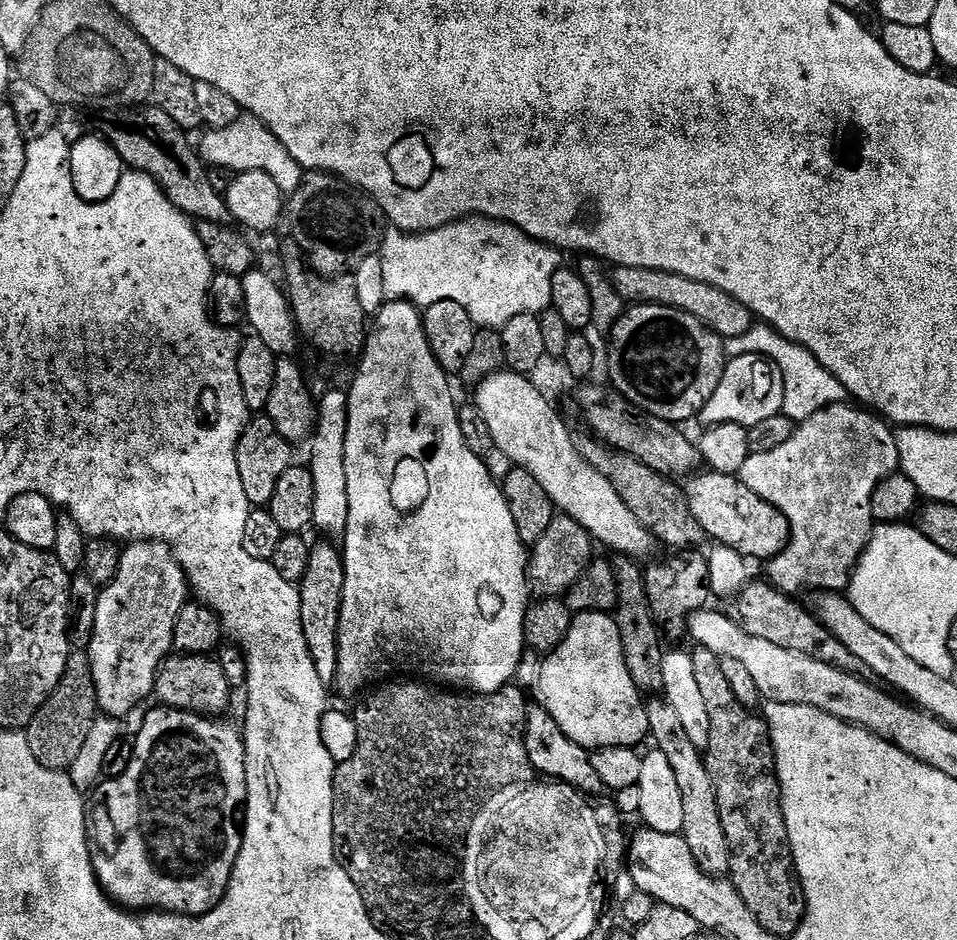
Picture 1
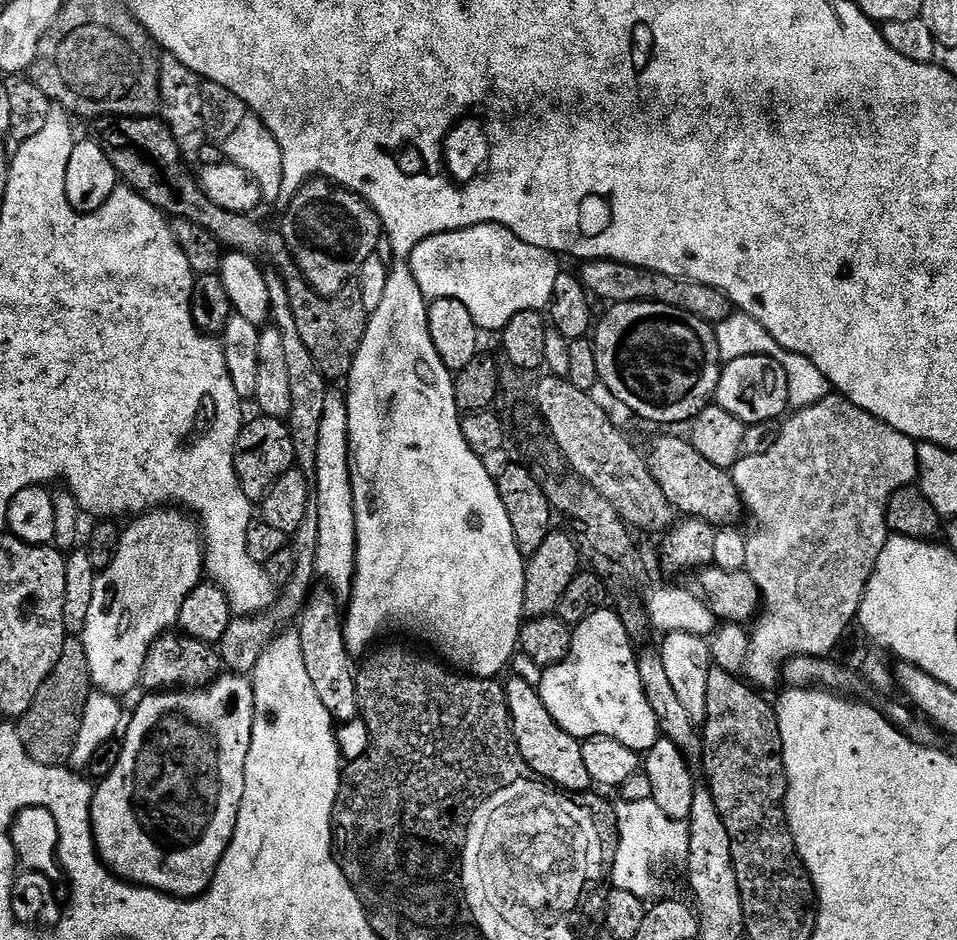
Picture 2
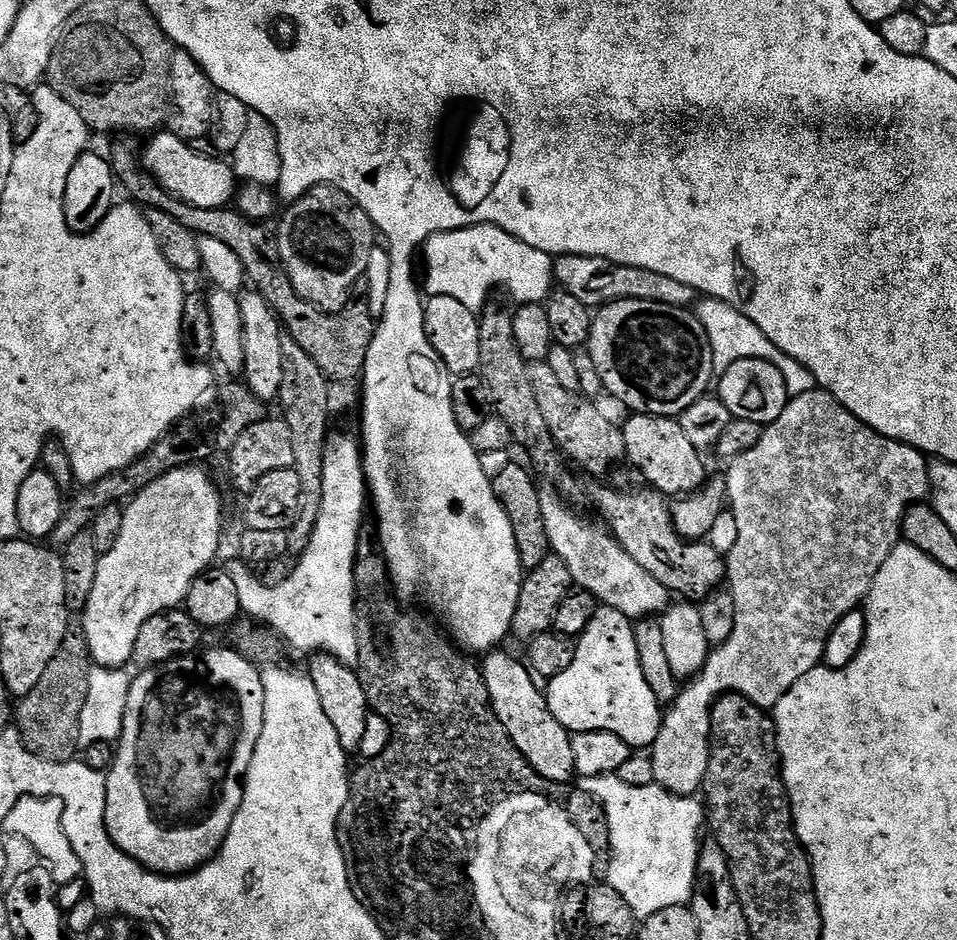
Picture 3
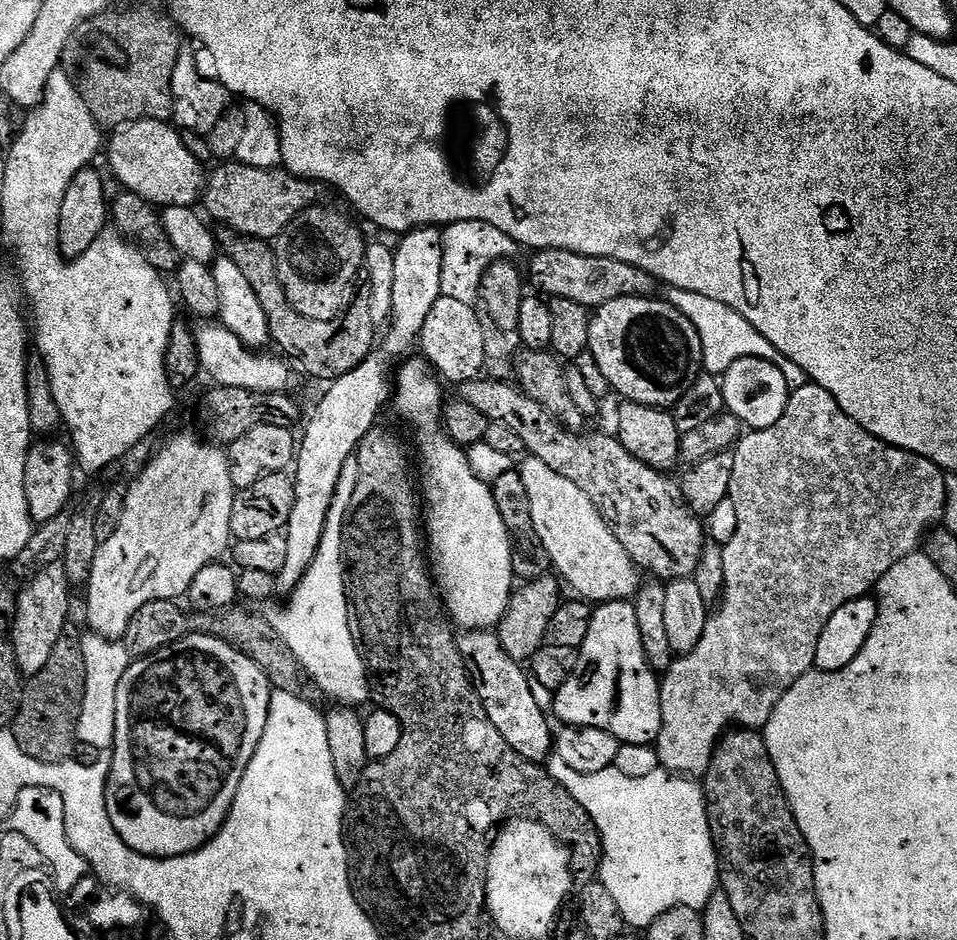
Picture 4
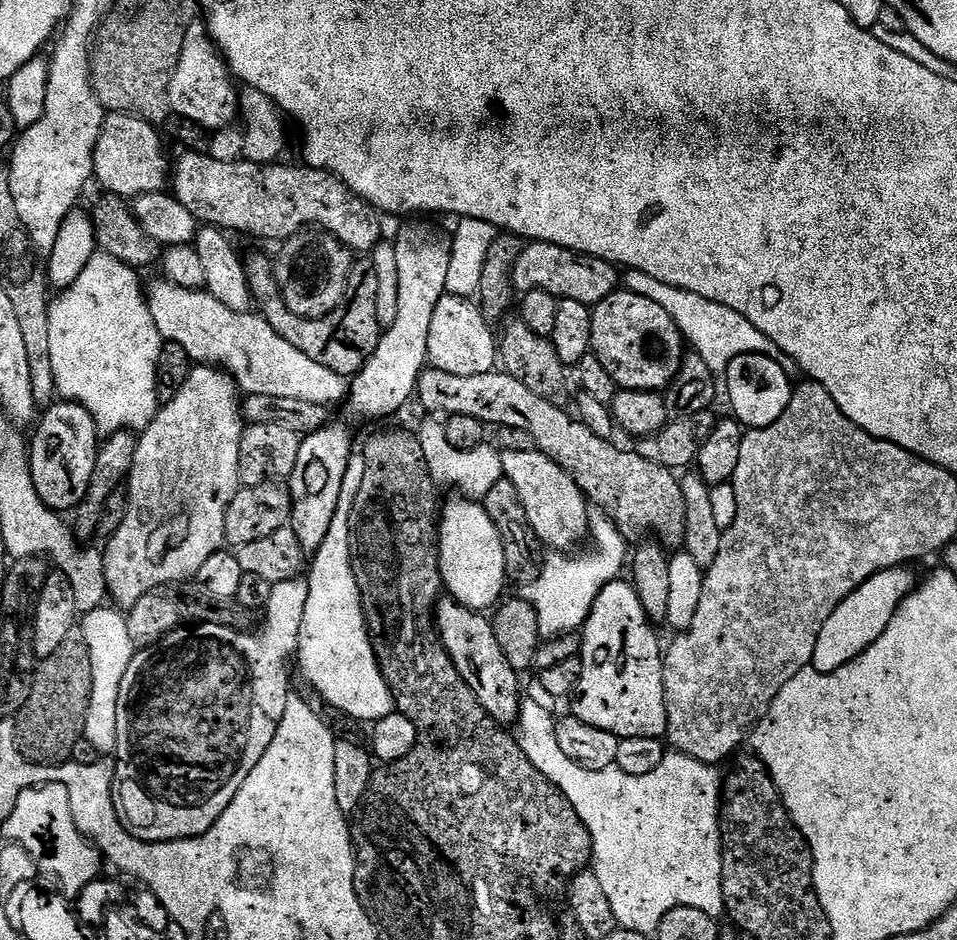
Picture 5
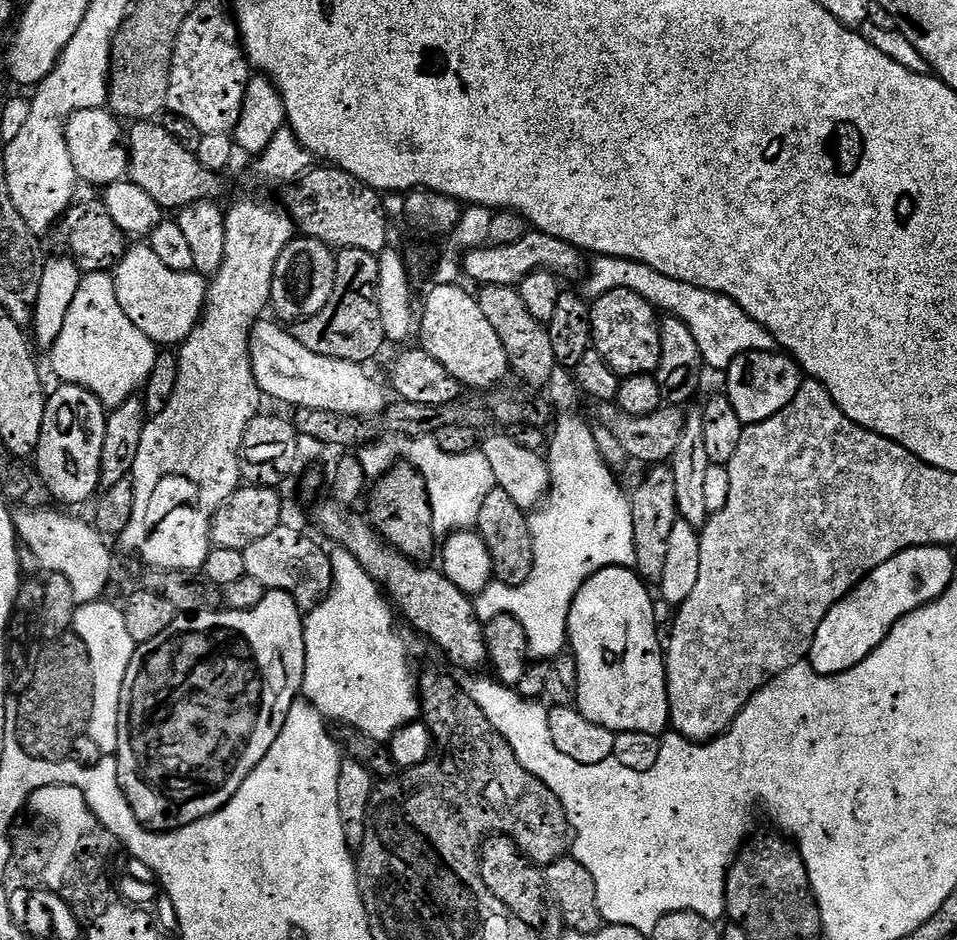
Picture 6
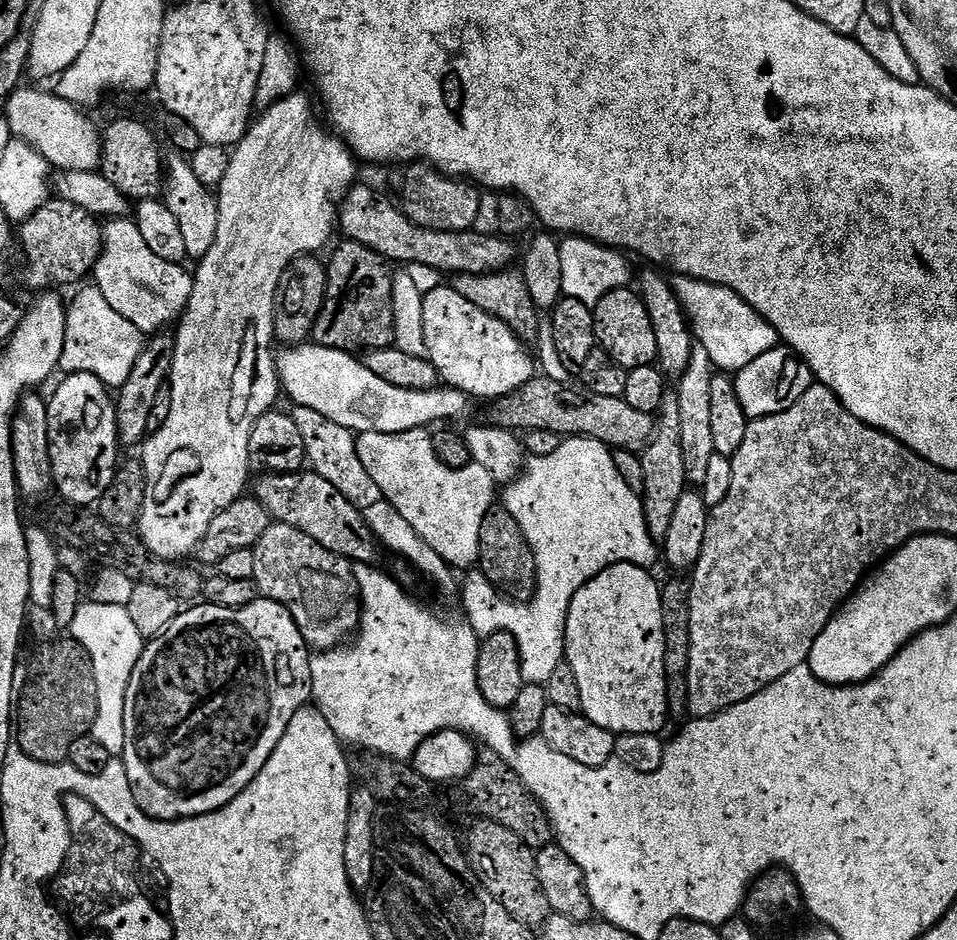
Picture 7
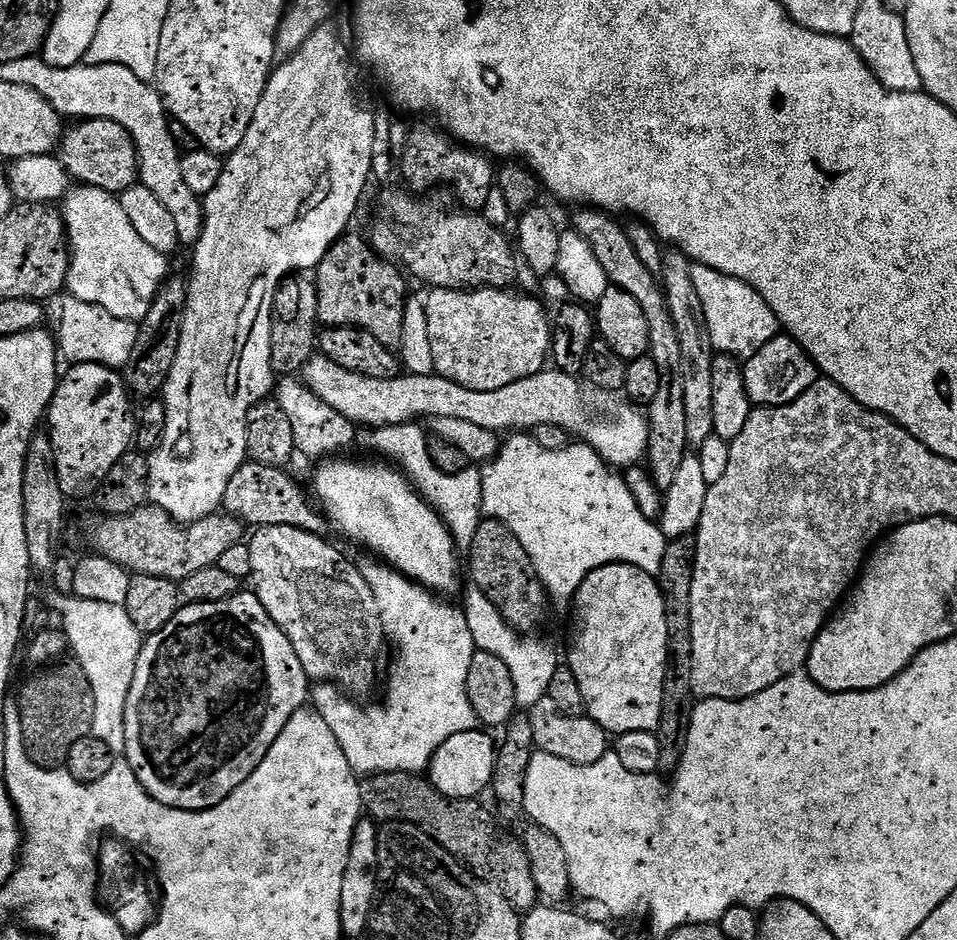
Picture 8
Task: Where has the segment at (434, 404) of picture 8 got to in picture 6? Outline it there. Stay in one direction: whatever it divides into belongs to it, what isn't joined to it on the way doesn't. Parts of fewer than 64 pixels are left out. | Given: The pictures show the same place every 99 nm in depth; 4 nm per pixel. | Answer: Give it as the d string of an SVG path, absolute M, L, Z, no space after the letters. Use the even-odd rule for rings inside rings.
M261 318L252 325L250 340L252 369L261 393L265 397L273 396L284 404L292 404L293 409L326 410L343 416L361 418L381 415L388 407L389 389L385 385L384 389L367 372L369 369L365 365L314 354L314 350L306 350L302 342L292 337L287 327L276 324L271 324L268 318Z

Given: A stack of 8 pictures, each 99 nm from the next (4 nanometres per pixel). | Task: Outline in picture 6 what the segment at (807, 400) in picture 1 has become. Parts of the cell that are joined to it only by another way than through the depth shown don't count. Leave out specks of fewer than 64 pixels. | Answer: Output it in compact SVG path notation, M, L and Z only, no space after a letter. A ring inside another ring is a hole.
M596 256L593 261L587 269L588 281L583 288L589 297L595 298L610 290L630 290L661 313L682 318L690 334L694 334L694 342L698 342L698 350L702 350L702 358L709 369L727 370L734 358L747 352L777 351L777 342L768 329L754 322L754 318L750 318L750 314L746 314L746 310L728 296L690 286L690 282L682 282L678 278L666 278L666 274L658 274L658 270L642 262L617 256Z

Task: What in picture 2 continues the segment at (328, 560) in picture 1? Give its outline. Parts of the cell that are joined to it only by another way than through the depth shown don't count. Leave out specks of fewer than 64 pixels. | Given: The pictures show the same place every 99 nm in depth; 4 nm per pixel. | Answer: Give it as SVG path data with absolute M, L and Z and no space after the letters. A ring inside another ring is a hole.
M316 594L309 599L298 617L298 635L302 642L302 662L306 662L306 671L310 673L314 691L318 693L318 698L322 698L322 706L326 706L333 721L345 724L360 716L356 685L358 668L354 657L348 653L341 605L339 608L335 604L337 601L331 595L328 596Z

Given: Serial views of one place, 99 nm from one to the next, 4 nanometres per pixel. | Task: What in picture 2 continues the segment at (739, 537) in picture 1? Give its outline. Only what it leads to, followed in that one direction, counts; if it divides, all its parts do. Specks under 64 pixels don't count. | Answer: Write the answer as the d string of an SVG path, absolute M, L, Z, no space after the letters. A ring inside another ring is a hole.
M660 436L653 442L652 449L646 452L646 459L658 486L662 486L662 494L666 494L677 513L688 518L706 520L713 526L720 526L725 522L732 526L741 523L740 515L743 517L746 509L736 483L725 469L706 462L706 458L702 458L702 454L694 450L691 439Z

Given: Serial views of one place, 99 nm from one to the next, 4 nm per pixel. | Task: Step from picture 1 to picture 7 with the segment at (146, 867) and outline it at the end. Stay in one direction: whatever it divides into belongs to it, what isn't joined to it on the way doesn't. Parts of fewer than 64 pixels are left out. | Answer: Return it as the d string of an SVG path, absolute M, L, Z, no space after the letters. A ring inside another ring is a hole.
M260 598L256 603L241 608L223 608L207 602L185 607L163 634L151 637L145 643L144 652L138 658L138 666L134 666L130 686L126 686L126 746L122 759L128 779L128 791L134 794L136 806L152 820L183 820L190 816L205 816L216 812L238 798L238 794L242 794L242 790L246 790L246 786L254 782L262 766L266 766L270 754L274 754L274 746L282 742L282 734L286 734L290 718L294 718L294 714L298 714L298 710L309 703L311 665L308 644L302 638L288 608L278 602Z

